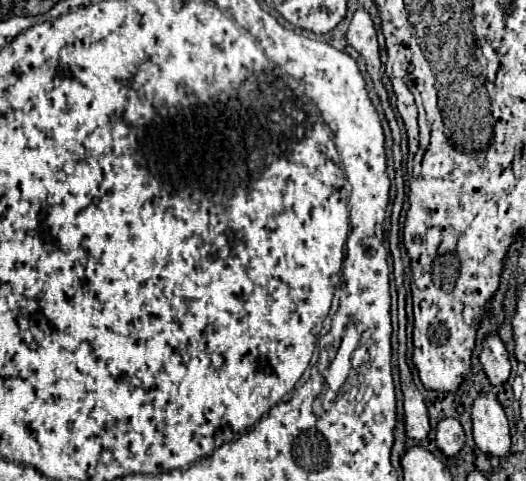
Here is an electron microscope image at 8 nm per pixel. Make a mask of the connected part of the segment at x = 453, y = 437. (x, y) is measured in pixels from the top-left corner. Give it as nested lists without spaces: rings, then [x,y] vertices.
[[[442,418],[436,426],[436,446],[446,456],[456,456],[464,446],[464,430],[456,418]]]

